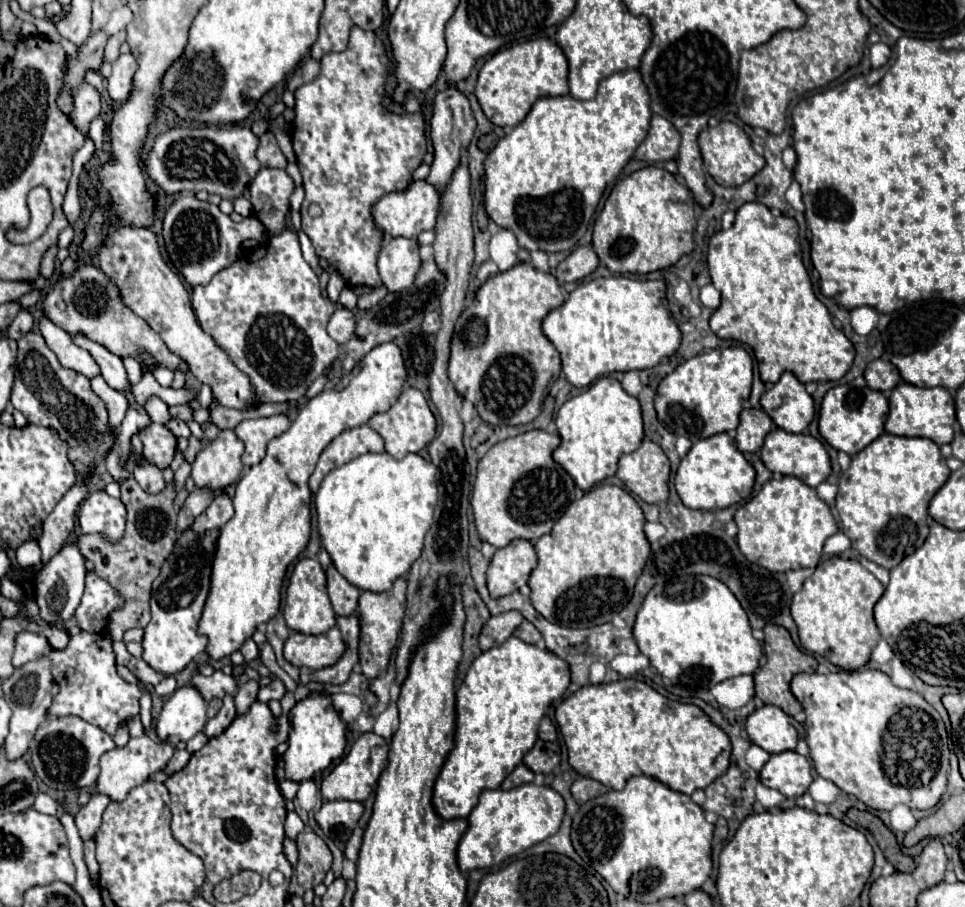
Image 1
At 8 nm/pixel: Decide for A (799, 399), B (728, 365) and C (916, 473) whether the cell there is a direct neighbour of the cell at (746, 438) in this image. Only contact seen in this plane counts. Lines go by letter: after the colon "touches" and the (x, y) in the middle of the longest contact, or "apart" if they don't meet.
A: touches (768, 415)
B: touches (738, 420)
C: apart

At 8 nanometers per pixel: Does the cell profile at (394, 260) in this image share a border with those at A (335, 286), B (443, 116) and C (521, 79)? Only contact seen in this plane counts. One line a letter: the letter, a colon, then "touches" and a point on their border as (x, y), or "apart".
A: apart
B: apart
C: apart

